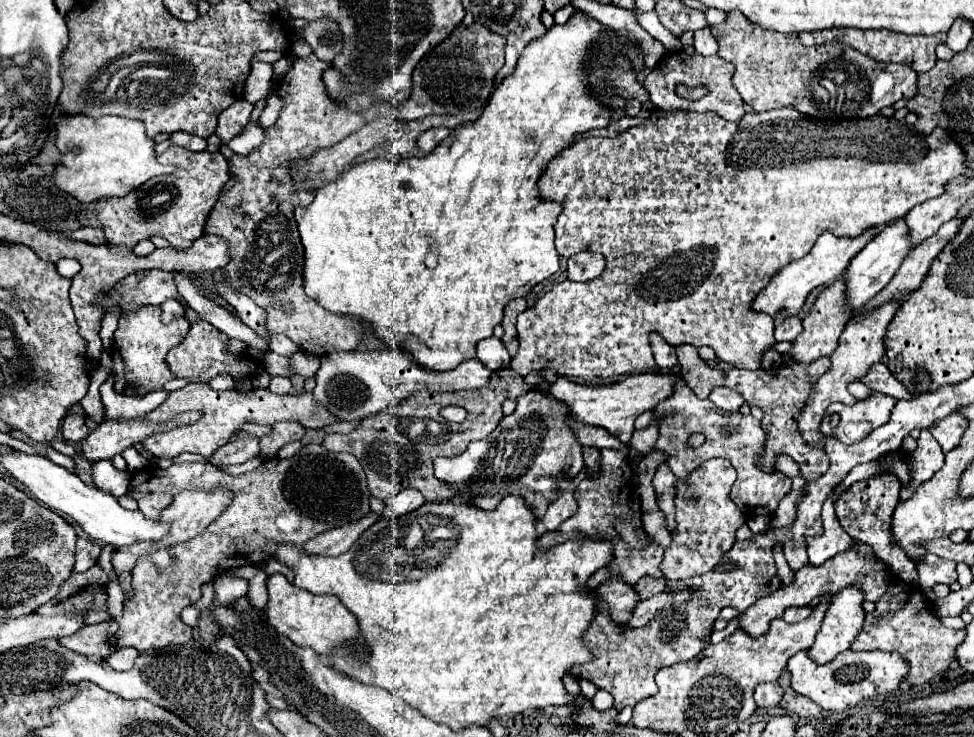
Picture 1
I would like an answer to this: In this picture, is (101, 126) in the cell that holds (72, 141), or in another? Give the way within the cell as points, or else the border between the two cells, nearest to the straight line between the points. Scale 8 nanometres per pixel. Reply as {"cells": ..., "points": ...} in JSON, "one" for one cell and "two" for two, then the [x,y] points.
{"cells":"one","points":[[88,135]]}

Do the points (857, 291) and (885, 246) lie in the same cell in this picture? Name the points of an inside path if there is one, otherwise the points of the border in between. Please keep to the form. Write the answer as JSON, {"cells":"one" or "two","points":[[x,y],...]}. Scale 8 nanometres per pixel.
{"cells":"one","points":[[852,275]]}

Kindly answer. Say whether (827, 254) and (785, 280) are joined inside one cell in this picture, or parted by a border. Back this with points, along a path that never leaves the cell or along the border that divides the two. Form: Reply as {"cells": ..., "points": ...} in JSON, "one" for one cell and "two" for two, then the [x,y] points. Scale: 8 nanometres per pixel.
{"cells":"one","points":[[814,268]]}

